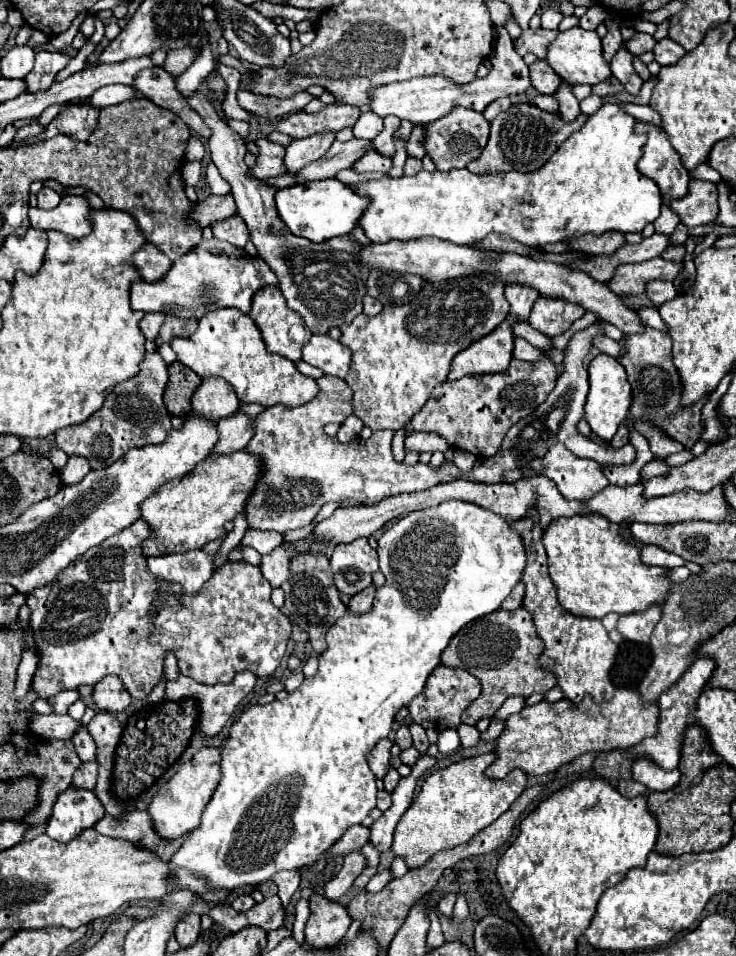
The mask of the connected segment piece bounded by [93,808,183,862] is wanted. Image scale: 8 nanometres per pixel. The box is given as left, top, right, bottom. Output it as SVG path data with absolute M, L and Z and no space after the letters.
M135 808L119 820L103 816L93 828L103 836L125 838L139 848L151 850L163 862L169 862L171 854L175 854L175 850L183 842L183 838L179 838L179 842L159 842L159 838L155 838L155 832L151 830L151 818L147 818L147 812L139 812Z

